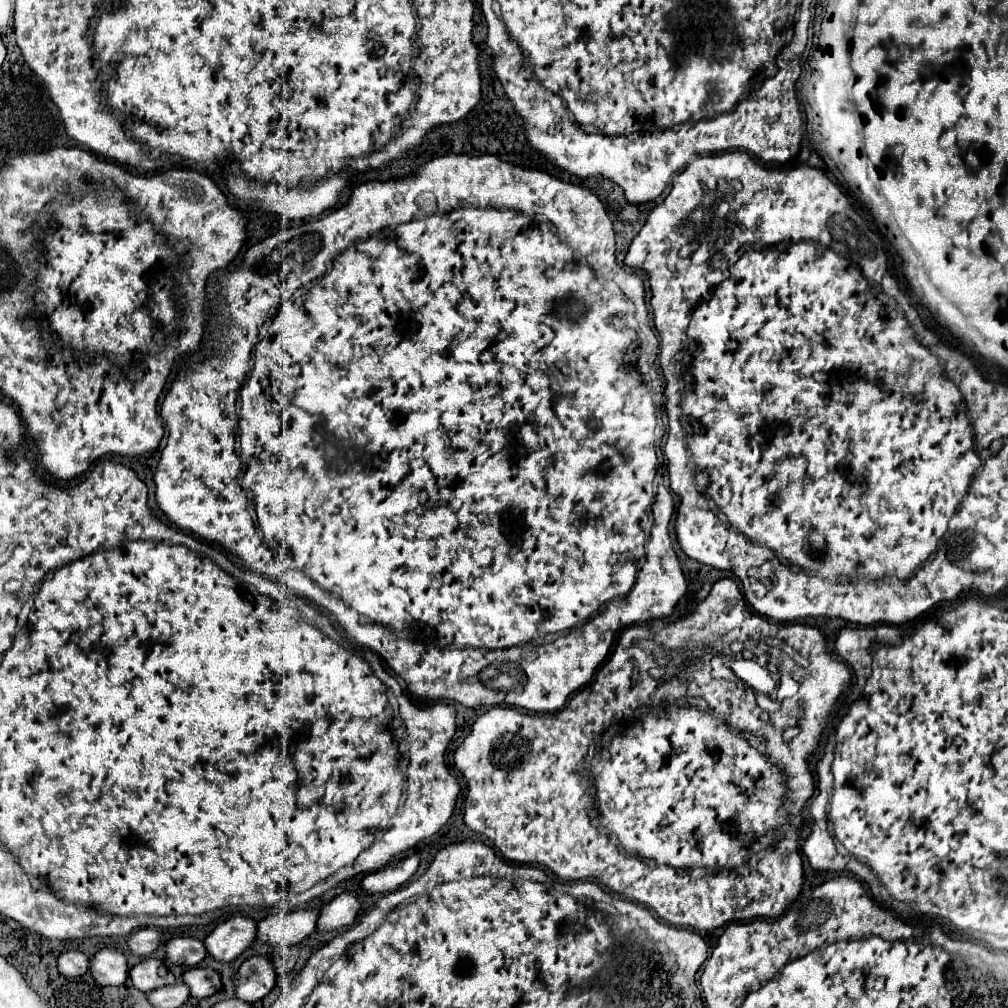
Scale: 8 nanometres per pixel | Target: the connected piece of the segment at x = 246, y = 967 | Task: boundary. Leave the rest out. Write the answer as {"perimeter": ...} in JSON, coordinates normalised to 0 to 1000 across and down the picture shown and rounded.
{"perimeter":[[[249,948],[239,956],[231,974],[235,990],[251,996],[271,982],[275,974],[275,960],[261,948]]]}

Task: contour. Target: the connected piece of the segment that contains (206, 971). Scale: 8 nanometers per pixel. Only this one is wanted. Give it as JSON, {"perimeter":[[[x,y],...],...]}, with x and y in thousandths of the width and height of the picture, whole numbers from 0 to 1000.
{"perimeter":[[[188,960],[182,966],[182,974],[188,978],[189,988],[205,990],[219,982],[219,966],[211,960]]]}

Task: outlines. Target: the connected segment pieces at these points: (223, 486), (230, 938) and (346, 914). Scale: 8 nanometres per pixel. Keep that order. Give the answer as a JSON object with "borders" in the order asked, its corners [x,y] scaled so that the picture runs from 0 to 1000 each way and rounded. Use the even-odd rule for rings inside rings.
{"borders":[[[[445,153],[445,155],[432,157],[432,159],[424,161],[422,165],[418,165],[414,175],[404,175],[400,178],[387,178],[384,180],[371,179],[364,181],[364,183],[358,183],[356,187],[350,188],[348,198],[346,198],[340,206],[330,208],[328,212],[324,212],[324,214],[320,214],[320,216],[316,216],[316,218],[311,218],[311,220],[307,220],[307,222],[299,222],[299,224],[295,224],[293,228],[283,228],[283,230],[279,230],[279,232],[267,234],[265,238],[261,238],[261,240],[249,244],[249,246],[243,250],[243,254],[241,254],[237,266],[235,266],[235,268],[229,268],[229,270],[223,270],[223,274],[217,278],[217,284],[219,284],[219,294],[217,294],[217,296],[221,298],[221,300],[216,303],[217,312],[223,312],[223,318],[216,327],[211,330],[212,332],[209,332],[208,336],[203,338],[202,346],[201,344],[199,345],[198,356],[192,361],[188,361],[186,365],[180,366],[172,381],[170,381],[170,387],[166,389],[166,393],[164,393],[164,397],[162,397],[162,403],[160,403],[160,415],[162,415],[162,419],[164,419],[166,425],[168,425],[166,440],[164,440],[162,448],[160,448],[161,446],[155,446],[158,448],[156,453],[145,454],[146,460],[143,460],[143,456],[141,458],[142,461],[146,461],[146,464],[152,464],[150,480],[145,480],[147,484],[147,502],[148,498],[151,498],[148,505],[155,513],[157,506],[156,514],[160,516],[164,522],[178,524],[178,526],[186,526],[186,529],[193,532],[193,534],[201,534],[201,538],[209,540],[211,546],[222,550],[235,563],[247,565],[247,567],[251,567],[251,569],[257,569],[257,575],[259,575],[257,581],[259,581],[259,583],[255,583],[255,585],[258,589],[269,593],[269,575],[273,575],[273,577],[279,579],[279,583],[284,582],[288,589],[303,593],[317,603],[330,607],[332,613],[336,615],[336,619],[342,623],[342,631],[348,633],[354,641],[364,643],[364,645],[370,645],[372,649],[376,649],[376,651],[384,657],[384,661],[402,677],[402,681],[404,681],[404,685],[406,685],[406,688],[408,688],[408,692],[410,692],[412,696],[453,696],[453,698],[459,698],[459,700],[463,700],[463,702],[471,702],[471,700],[497,700],[497,698],[499,698],[499,700],[511,700],[511,702],[519,702],[519,704],[525,704],[525,706],[537,706],[537,708],[553,706],[553,704],[559,702],[559,698],[563,696],[563,690],[564,690],[564,688],[568,688],[570,685],[578,683],[578,681],[588,673],[592,661],[602,653],[602,649],[604,649],[604,645],[606,645],[606,641],[608,641],[608,637],[610,637],[612,627],[616,627],[620,621],[644,619],[644,617],[648,617],[648,615],[666,611],[668,605],[670,605],[670,601],[672,601],[672,597],[674,597],[674,595],[680,591],[680,587],[682,587],[682,575],[680,575],[680,571],[678,571],[676,558],[674,558],[674,554],[672,554],[672,550],[670,550],[670,546],[668,546],[668,542],[666,542],[666,534],[664,534],[664,516],[668,514],[670,496],[668,496],[666,488],[658,482],[658,474],[652,474],[652,476],[654,476],[652,496],[650,496],[650,488],[648,488],[648,474],[650,474],[650,468],[652,468],[652,448],[650,448],[650,445],[653,445],[655,440],[657,440],[657,435],[661,428],[659,420],[656,417],[660,394],[658,391],[659,385],[657,384],[657,377],[654,372],[654,363],[652,363],[654,335],[645,321],[638,280],[640,280],[640,272],[638,272],[638,270],[630,270],[630,268],[626,268],[626,266],[622,266],[622,264],[618,264],[618,262],[612,260],[612,242],[610,242],[608,222],[606,222],[606,218],[604,218],[604,214],[602,214],[602,210],[600,210],[596,198],[594,198],[590,192],[586,192],[582,187],[557,181],[557,179],[553,179],[553,177],[541,173],[541,171],[523,169],[523,167],[517,167],[517,165],[509,165],[509,163],[505,163],[505,161],[495,159],[493,155],[485,155],[485,153],[479,153],[479,155]],[[380,226],[392,226],[392,228],[388,228],[388,230],[384,230],[384,232],[380,232],[380,234],[368,236],[366,240],[360,240],[360,242],[354,242],[354,244],[350,244],[350,246],[344,246],[346,242],[350,242],[350,240],[354,240],[354,238],[364,238],[370,230],[374,230],[374,228],[379,228]],[[304,270],[305,272],[306,270],[308,271],[309,278],[318,276],[322,270],[324,270],[324,272],[322,272],[314,282],[309,282],[309,278],[303,278]],[[263,544],[265,544],[265,546],[269,544],[271,550],[277,552],[278,558],[283,556],[283,562],[285,562],[285,563],[281,565],[279,575],[268,573],[259,568],[259,565],[263,567]],[[350,603],[352,603],[354,607],[358,607],[360,611],[366,611],[366,615],[370,615],[370,617],[374,617],[374,619],[360,619],[360,613],[358,613]],[[386,623],[390,623],[390,627],[394,627],[394,629],[406,629],[406,635],[394,633]]],[[[229,909],[217,915],[213,923],[203,931],[203,940],[217,954],[231,954],[253,935],[253,931],[253,913],[245,909]]],[[[340,885],[318,901],[318,911],[314,913],[314,923],[334,923],[348,919],[358,905],[358,889],[352,885]]]]}

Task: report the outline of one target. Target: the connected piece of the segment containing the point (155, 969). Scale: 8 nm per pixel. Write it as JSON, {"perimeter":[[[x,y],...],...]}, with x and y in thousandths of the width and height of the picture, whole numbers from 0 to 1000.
{"perimeter":[[[144,950],[138,956],[134,956],[128,962],[128,970],[130,970],[132,978],[142,984],[150,984],[154,980],[174,974],[172,964],[164,958],[162,952],[156,952],[156,950]]]}

